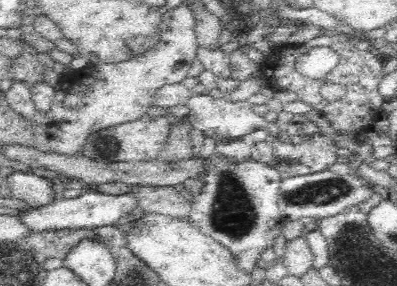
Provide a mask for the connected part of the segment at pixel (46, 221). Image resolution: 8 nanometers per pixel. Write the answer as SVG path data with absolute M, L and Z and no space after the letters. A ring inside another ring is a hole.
M85 188L81 195L70 199L54 200L52 203L40 207L24 209L17 216L32 229L32 232L43 230L93 230L102 226L114 226L120 218L126 218L132 214L132 210L138 206L138 195L130 190L124 194L109 195L101 193L95 188ZM90 228L90 229L88 229Z

